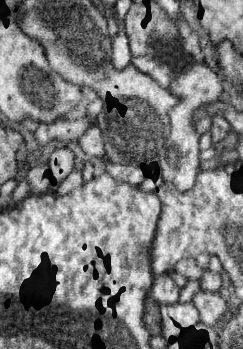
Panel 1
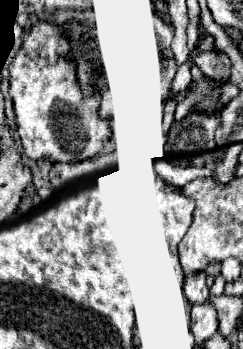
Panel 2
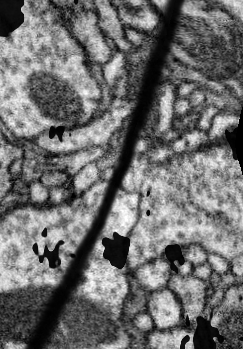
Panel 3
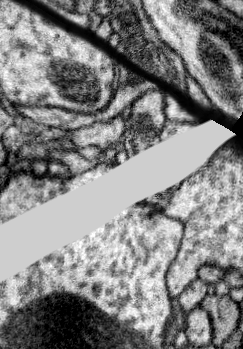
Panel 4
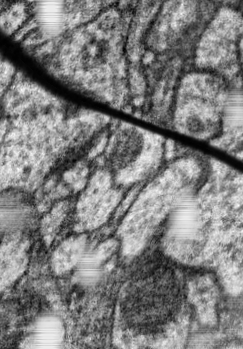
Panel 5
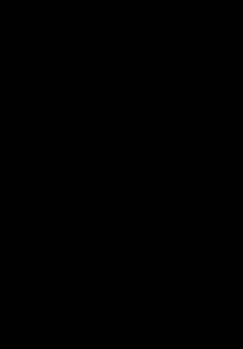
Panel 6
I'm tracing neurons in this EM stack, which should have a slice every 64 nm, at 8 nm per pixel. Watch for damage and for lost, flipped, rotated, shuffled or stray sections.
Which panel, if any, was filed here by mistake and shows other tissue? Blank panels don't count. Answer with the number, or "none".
5

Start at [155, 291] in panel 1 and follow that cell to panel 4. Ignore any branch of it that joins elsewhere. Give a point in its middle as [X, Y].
[191, 298]

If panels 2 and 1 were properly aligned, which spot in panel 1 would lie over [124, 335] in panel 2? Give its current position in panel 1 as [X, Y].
[134, 324]

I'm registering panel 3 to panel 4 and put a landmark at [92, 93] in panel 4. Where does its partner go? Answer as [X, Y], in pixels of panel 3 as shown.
[81, 110]

